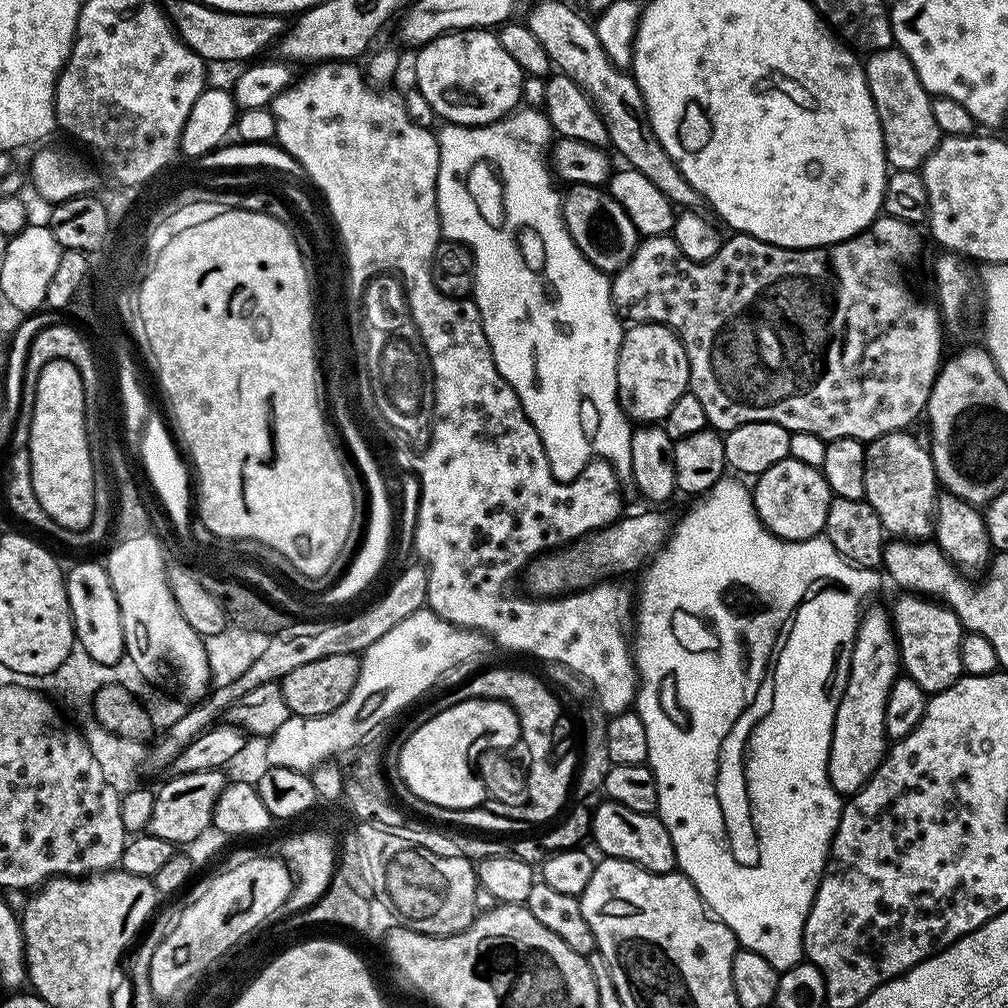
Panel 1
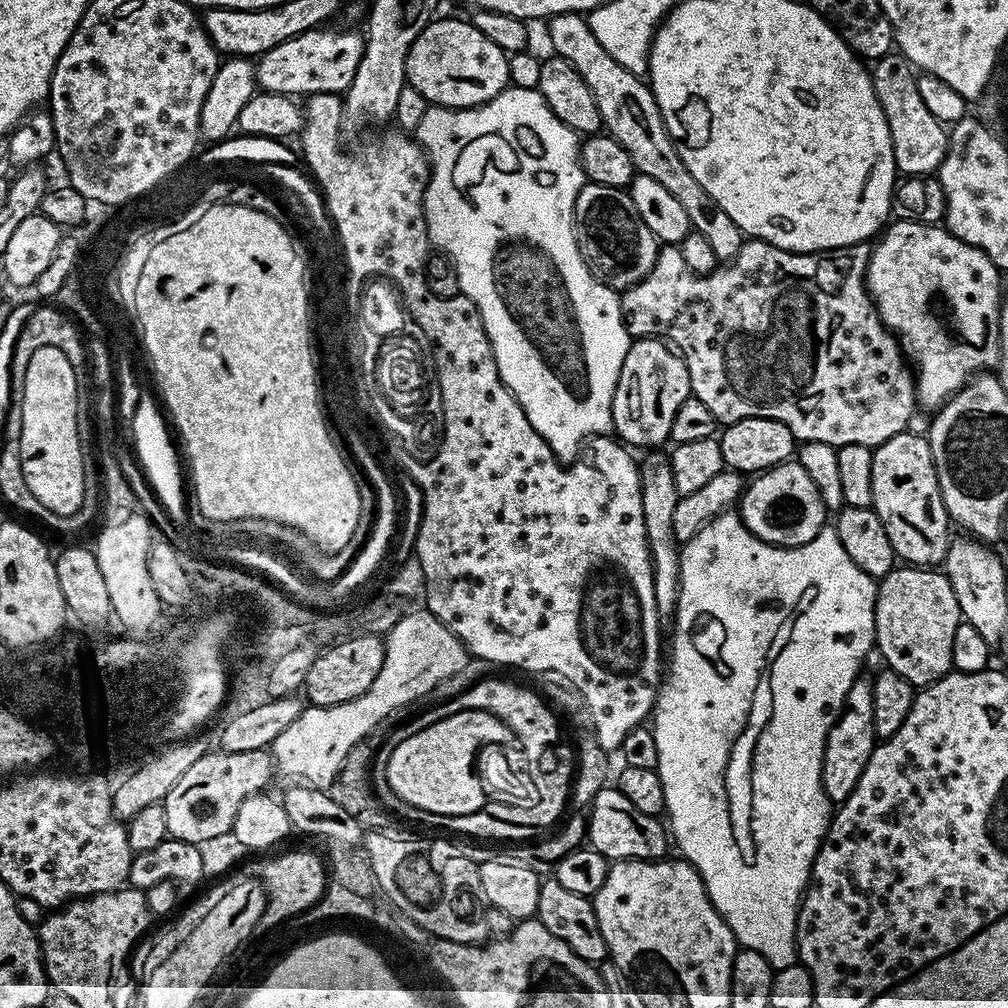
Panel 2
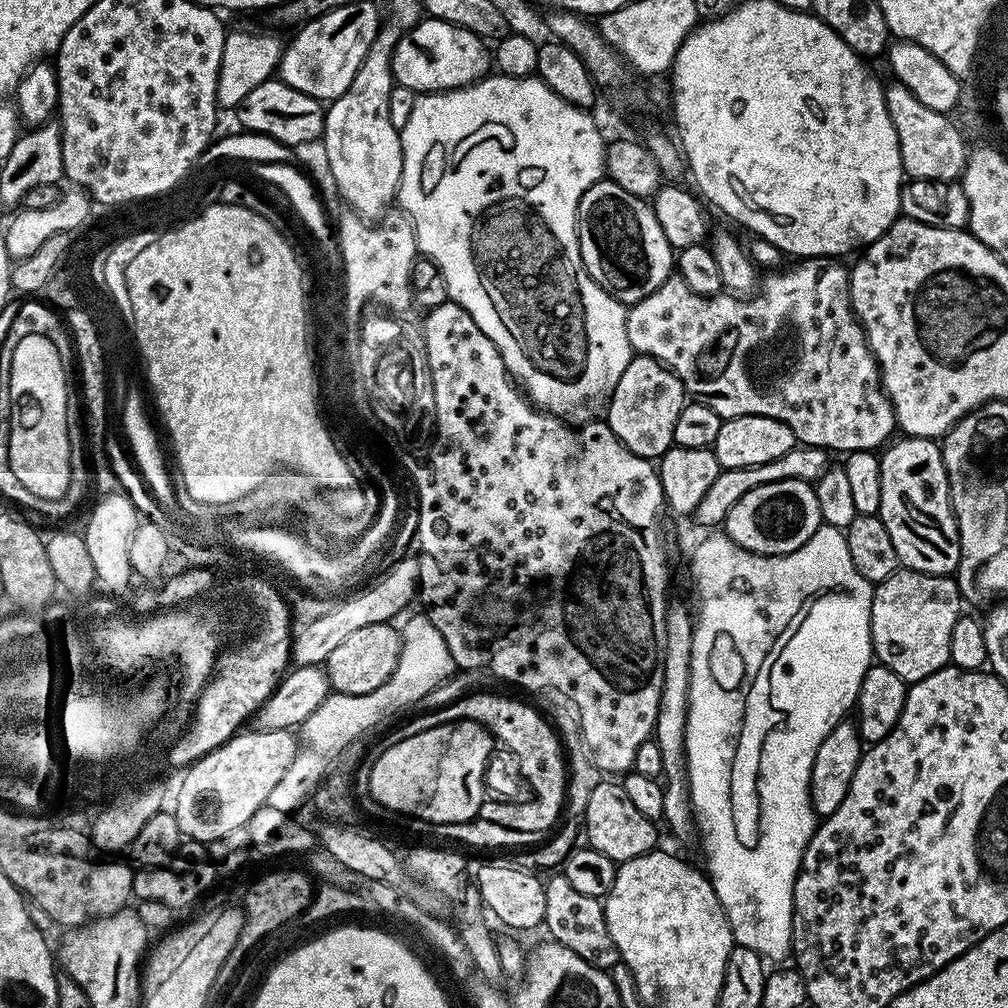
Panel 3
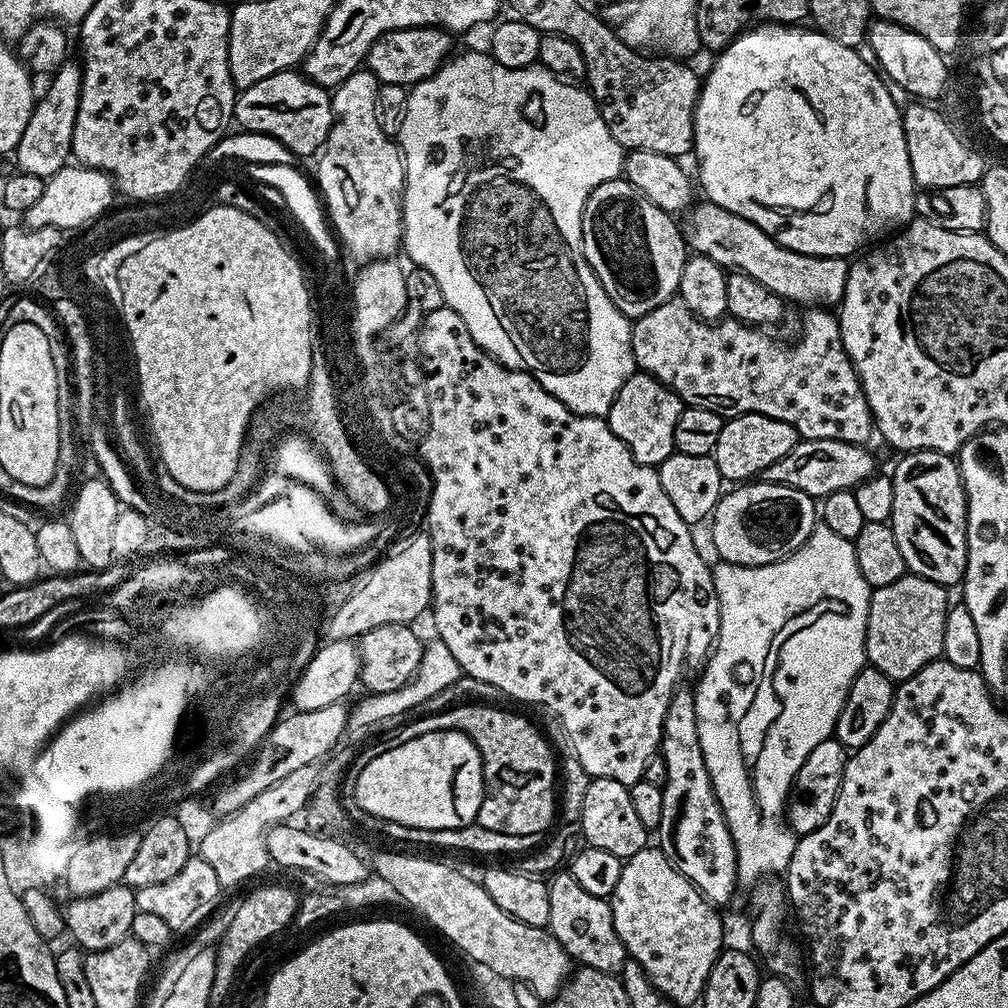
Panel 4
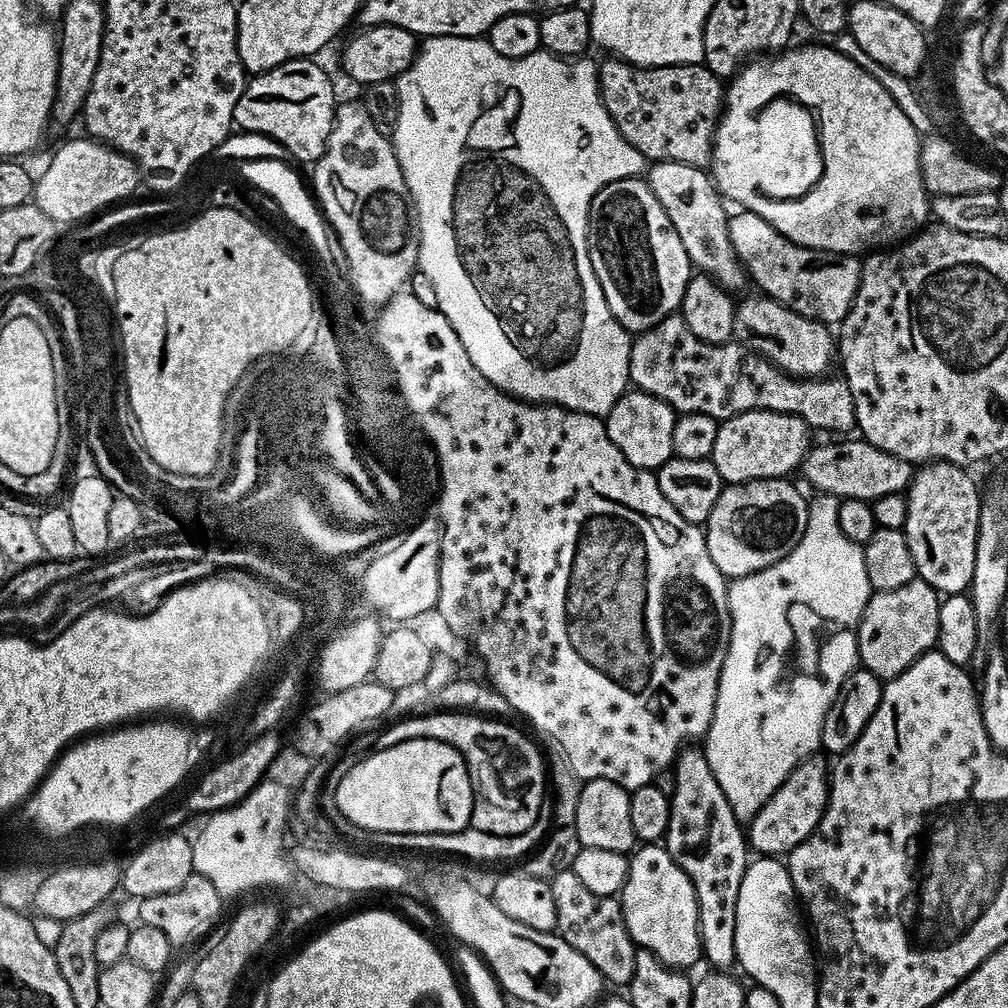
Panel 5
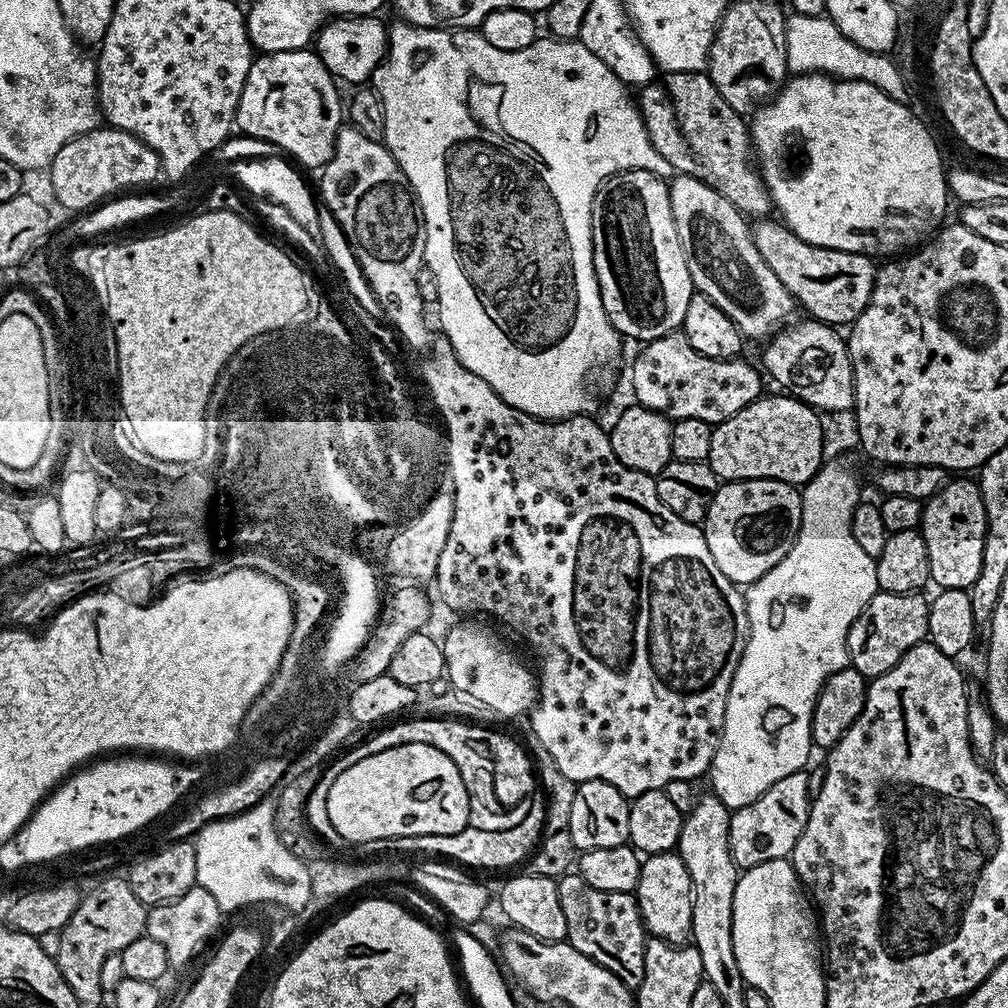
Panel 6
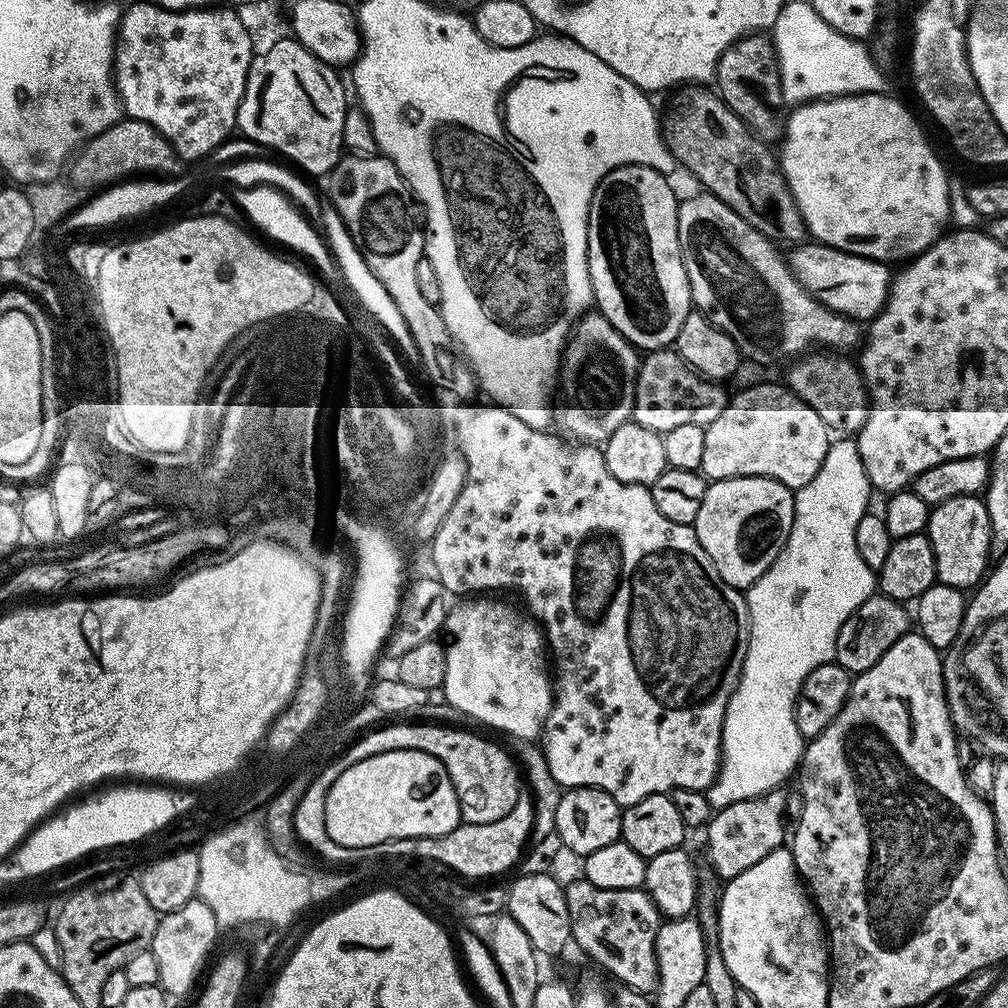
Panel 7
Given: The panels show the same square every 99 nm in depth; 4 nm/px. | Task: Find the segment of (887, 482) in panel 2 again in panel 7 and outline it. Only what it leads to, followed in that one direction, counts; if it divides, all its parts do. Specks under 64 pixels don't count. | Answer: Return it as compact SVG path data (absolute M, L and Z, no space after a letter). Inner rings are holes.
M979 495L959 496L950 498L946 502L935 505L928 513L928 527L926 529L928 541L932 543L934 558L936 559L936 579L946 586L954 586L965 590L972 590L983 581L990 568L988 556L992 552L992 531L990 530L990 514L983 499Z

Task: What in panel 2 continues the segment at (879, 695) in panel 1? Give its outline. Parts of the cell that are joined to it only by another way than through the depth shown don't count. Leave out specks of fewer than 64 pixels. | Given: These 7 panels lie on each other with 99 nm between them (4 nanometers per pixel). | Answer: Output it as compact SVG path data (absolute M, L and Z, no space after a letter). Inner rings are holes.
M858 678L850 686L844 699L844 708L839 718L828 731L822 762L822 786L828 799L842 802L858 786L858 778L862 778L862 770L866 770L866 762L870 762L870 754L876 749L878 737L874 730L874 694L872 680Z

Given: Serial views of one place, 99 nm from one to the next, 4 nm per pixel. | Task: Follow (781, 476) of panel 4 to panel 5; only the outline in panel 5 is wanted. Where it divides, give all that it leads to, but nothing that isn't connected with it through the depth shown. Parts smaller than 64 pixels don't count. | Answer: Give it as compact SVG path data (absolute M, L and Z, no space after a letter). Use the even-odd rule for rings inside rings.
M840 438L837 444L820 444L809 447L804 453L804 461L798 469L799 475L804 475L804 480L810 487L816 488L817 493L826 496L835 496L849 500L850 498L858 498L859 500L867 500L869 502L882 498L882 494L894 494L895 492L904 492L908 485L912 483L914 475L914 464L911 460L903 460L894 454L886 454L886 450L878 450L878 446L874 446L870 442L866 442L863 438L855 438L856 440L848 440L852 438Z

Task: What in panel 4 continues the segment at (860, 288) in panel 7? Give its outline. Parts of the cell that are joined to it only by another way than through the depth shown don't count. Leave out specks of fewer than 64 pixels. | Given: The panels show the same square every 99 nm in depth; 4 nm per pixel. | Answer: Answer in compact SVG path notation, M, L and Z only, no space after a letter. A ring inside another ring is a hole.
M693 203L683 217L685 220L682 220L684 243L695 255L708 256L714 262L718 262L720 267L725 270L750 274L750 278L762 282L762 286L766 286L766 290L778 294L781 300L785 302L793 300L796 304L804 304L803 306L839 305L841 298L844 296L844 287L848 277L849 261L845 257L811 256L810 254L795 252L779 244L773 236L766 235L758 226L754 226L754 222L750 222L717 204L703 203Z

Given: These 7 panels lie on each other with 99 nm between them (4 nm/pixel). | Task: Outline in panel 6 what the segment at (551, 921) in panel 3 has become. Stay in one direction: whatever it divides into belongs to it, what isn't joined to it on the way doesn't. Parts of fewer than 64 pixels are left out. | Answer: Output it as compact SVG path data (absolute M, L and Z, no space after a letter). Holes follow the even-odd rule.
M565 874L556 880L556 885L558 903L562 905L562 914L566 918L566 940L575 950L610 970L628 988L639 988L649 933L645 929L635 895L631 892L597 890L579 874Z

